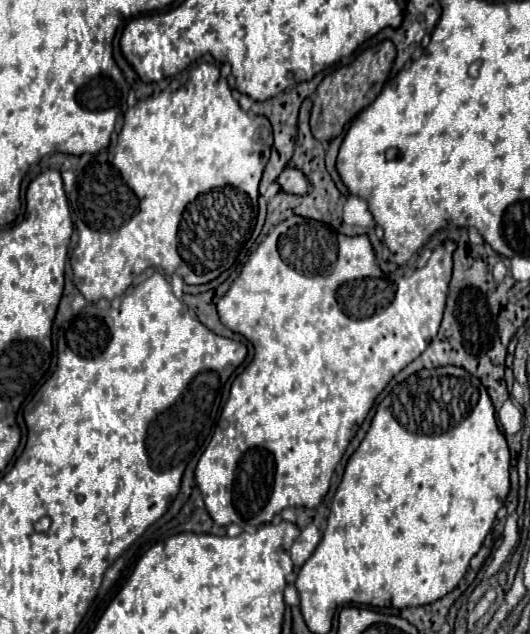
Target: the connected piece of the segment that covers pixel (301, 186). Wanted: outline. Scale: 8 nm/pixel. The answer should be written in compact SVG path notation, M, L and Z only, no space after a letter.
M285 168L279 176L277 176L277 184L283 192L287 194L307 194L307 180L305 180L305 174L297 168Z

